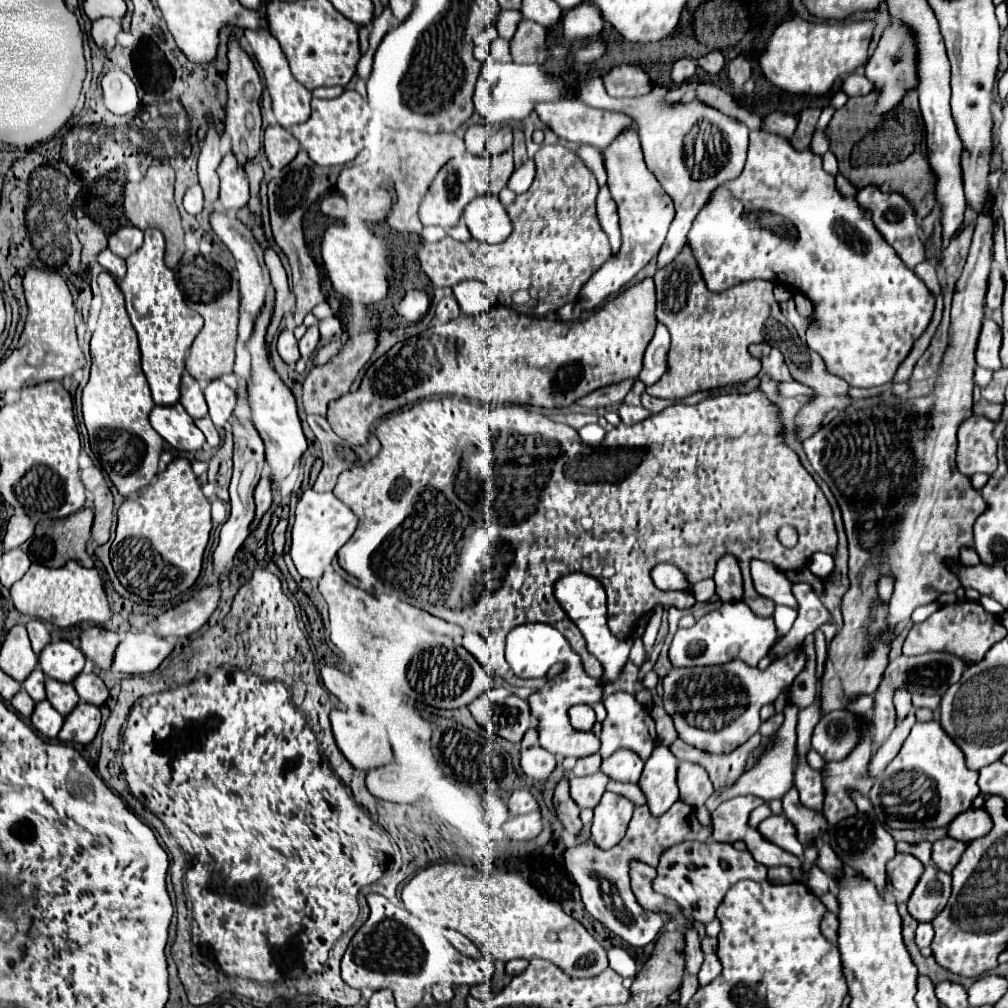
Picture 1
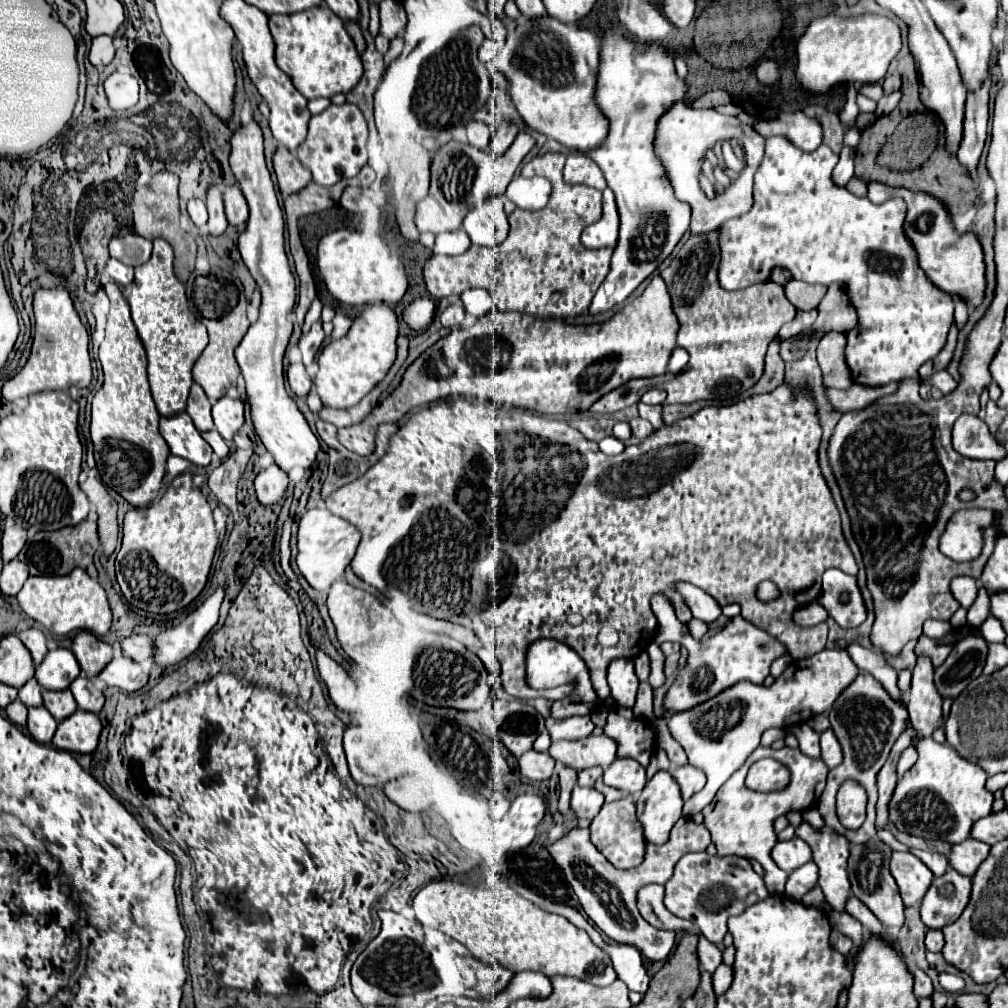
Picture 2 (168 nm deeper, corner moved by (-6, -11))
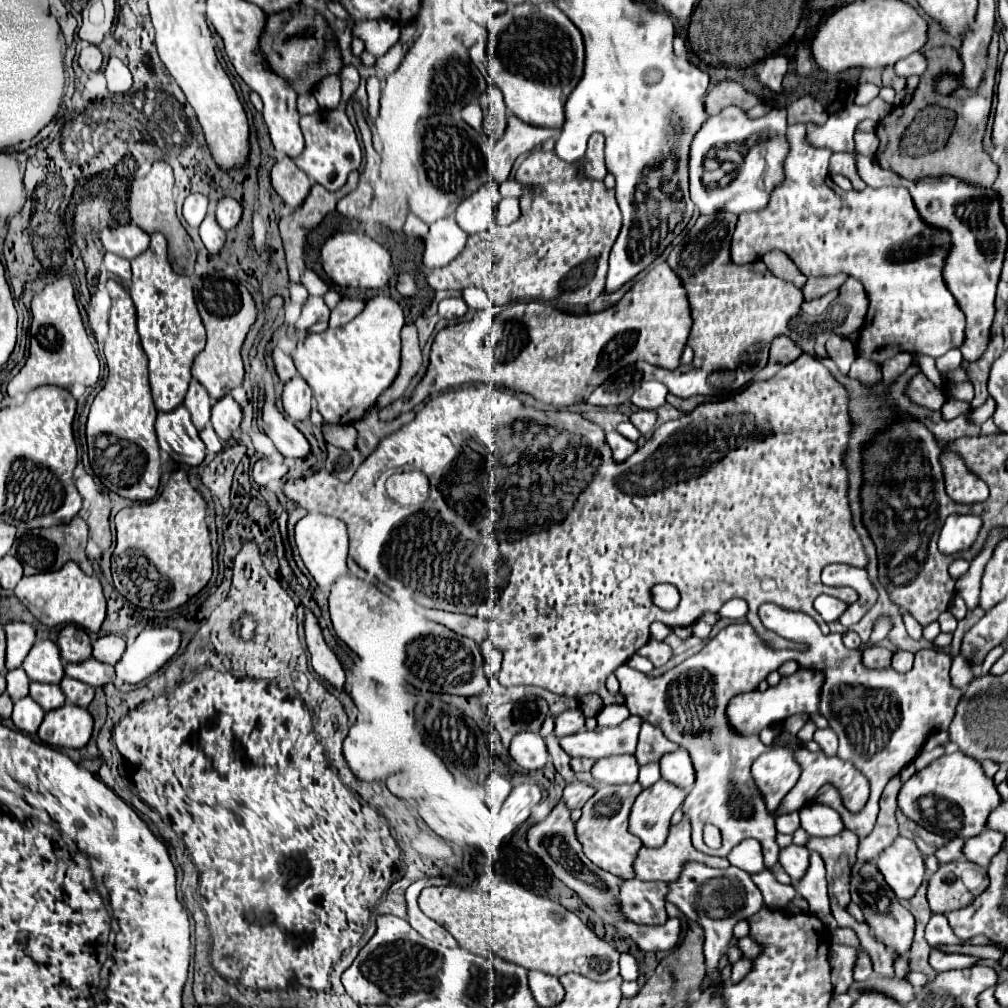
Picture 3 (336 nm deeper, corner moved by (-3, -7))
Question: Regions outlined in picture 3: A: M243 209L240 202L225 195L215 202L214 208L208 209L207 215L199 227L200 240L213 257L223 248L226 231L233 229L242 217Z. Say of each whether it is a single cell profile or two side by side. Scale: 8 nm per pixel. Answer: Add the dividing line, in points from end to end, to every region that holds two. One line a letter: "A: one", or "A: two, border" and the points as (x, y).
A: two, border (214, 207), (216, 221), (225, 231)

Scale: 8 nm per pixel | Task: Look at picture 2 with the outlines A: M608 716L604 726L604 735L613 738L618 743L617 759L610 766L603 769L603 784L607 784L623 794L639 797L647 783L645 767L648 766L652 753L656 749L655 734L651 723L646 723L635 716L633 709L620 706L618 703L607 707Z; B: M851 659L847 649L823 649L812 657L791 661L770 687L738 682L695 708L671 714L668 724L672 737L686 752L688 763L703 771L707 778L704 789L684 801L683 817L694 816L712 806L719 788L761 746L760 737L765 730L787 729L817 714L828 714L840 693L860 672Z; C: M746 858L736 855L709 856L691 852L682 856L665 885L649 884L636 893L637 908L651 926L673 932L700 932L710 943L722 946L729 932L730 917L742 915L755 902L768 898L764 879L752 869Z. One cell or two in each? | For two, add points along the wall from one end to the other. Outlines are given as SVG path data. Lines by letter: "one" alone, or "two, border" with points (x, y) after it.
A: two, border (617, 758), (632, 757), (644, 767)
B: one
C: two, border (665, 885), (663, 905), (672, 913), (687, 919), (695, 927), (696, 931)

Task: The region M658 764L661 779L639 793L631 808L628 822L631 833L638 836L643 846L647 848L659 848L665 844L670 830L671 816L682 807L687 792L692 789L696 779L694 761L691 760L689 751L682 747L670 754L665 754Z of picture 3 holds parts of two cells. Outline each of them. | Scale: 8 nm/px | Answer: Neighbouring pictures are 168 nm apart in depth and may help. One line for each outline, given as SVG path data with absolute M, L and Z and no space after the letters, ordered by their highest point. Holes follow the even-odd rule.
M679 747L678 750L665 754L658 762L660 765L661 779L671 782L679 789L688 792L695 784L694 761L686 749Z
M663 779L655 782L653 786L645 788L639 793L630 811L629 830L638 836L643 846L647 848L659 848L665 844L670 830L671 816L682 807L687 792Z

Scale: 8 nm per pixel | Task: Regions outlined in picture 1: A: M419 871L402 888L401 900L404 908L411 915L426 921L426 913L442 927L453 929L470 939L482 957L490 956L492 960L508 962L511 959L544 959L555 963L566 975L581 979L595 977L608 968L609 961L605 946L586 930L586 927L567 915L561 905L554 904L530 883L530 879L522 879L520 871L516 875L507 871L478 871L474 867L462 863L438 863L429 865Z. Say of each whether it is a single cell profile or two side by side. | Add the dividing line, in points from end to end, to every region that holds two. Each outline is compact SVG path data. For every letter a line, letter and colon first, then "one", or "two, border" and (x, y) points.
A: one

